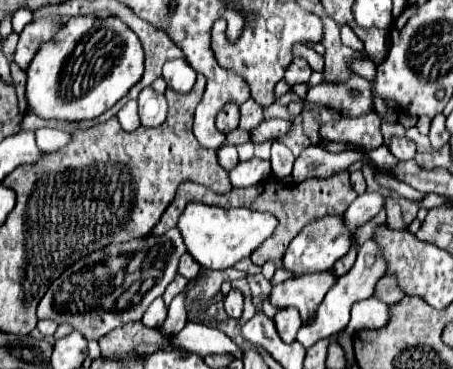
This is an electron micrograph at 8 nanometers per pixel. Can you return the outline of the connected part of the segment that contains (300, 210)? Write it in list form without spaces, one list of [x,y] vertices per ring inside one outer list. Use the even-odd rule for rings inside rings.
[[[340,171],[340,173],[336,173],[336,175],[328,177],[328,179],[306,179],[306,181],[302,181],[300,185],[298,185],[298,183],[296,183],[296,185],[284,185],[284,183],[280,183],[278,179],[268,177],[266,181],[258,183],[258,185],[254,185],[254,187],[232,189],[232,191],[228,191],[226,195],[218,195],[218,193],[210,191],[208,187],[198,185],[198,183],[192,183],[192,181],[184,181],[184,183],[178,187],[176,197],[172,199],[172,203],[168,205],[168,209],[164,211],[160,223],[154,227],[152,233],[162,235],[166,229],[172,229],[172,227],[176,225],[176,219],[180,217],[180,211],[184,211],[186,203],[190,203],[190,201],[202,201],[202,203],[206,203],[206,205],[220,205],[220,207],[248,207],[248,209],[254,209],[254,211],[270,213],[270,215],[274,215],[274,217],[278,219],[278,227],[274,229],[274,233],[270,235],[270,239],[264,241],[264,245],[258,247],[258,249],[250,255],[252,263],[254,263],[254,265],[260,265],[260,267],[262,267],[266,261],[272,261],[272,263],[276,263],[276,265],[280,265],[280,261],[282,261],[282,257],[284,257],[290,241],[298,235],[298,231],[300,231],[304,225],[308,225],[308,223],[312,223],[312,221],[316,221],[316,219],[320,219],[320,217],[324,217],[324,215],[330,215],[330,213],[342,215],[356,197],[358,197],[358,195],[356,195],[356,191],[352,191],[352,185],[350,185],[350,171]]]

